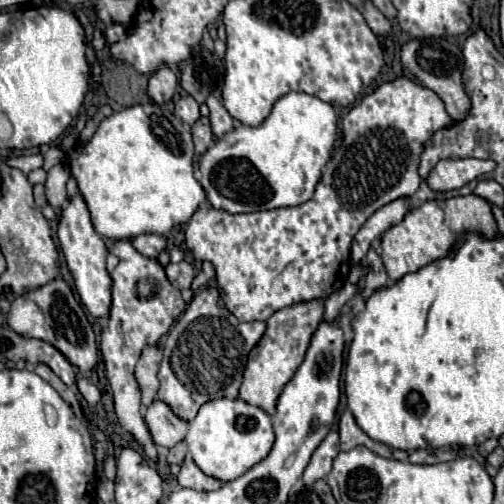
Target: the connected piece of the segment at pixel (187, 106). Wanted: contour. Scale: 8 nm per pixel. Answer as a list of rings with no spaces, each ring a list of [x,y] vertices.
[[[181,96],[177,102],[175,102],[175,114],[189,126],[193,126],[197,120],[199,120],[199,104],[195,102],[193,96]]]

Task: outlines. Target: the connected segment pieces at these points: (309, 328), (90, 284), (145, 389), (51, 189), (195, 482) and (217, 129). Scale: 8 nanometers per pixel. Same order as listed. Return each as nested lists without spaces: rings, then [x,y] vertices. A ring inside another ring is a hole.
[[[311,300],[287,306],[279,312],[275,312],[267,320],[267,330],[261,336],[259,344],[249,352],[249,360],[243,372],[243,384],[241,384],[241,400],[247,404],[259,406],[267,414],[275,414],[275,402],[279,398],[279,392],[283,386],[291,380],[297,366],[303,362],[305,350],[309,346],[311,334],[317,330],[317,324],[325,316],[325,302],[323,300]]]
[[[79,192],[75,196],[71,196],[69,204],[63,208],[61,218],[59,218],[59,230],[57,230],[57,234],[59,234],[61,250],[65,254],[69,270],[71,270],[71,274],[75,278],[75,286],[77,286],[77,292],[79,292],[83,304],[87,306],[87,310],[93,316],[107,318],[109,304],[111,304],[111,276],[105,270],[107,246],[101,240],[101,236],[93,230],[87,204],[85,204],[85,200],[83,200],[83,196]]]
[[[149,346],[143,350],[137,368],[135,368],[135,378],[139,382],[141,388],[141,404],[149,406],[155,398],[157,398],[157,370],[159,370],[159,362],[161,362],[161,350],[157,346]]]
[[[57,164],[47,172],[45,196],[53,208],[61,208],[67,202],[67,188],[65,188],[67,178],[69,178],[69,170],[63,164]]]
[[[189,454],[185,456],[185,460],[181,464],[181,472],[177,476],[177,482],[183,488],[193,488],[193,490],[217,490],[221,486],[219,480],[215,480],[211,476],[205,476]]]
[[[211,94],[207,98],[207,106],[209,106],[209,120],[211,120],[211,128],[213,128],[213,136],[215,138],[221,138],[225,136],[229,130],[235,128],[233,124],[233,118],[229,116],[229,112],[223,108],[223,104]]]

